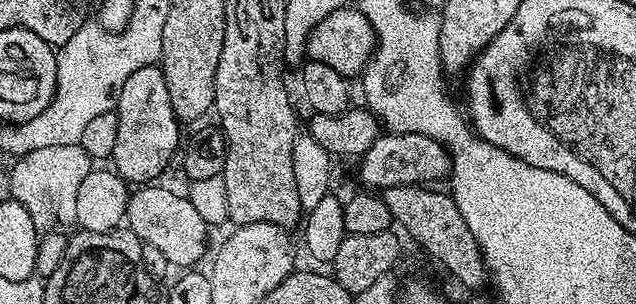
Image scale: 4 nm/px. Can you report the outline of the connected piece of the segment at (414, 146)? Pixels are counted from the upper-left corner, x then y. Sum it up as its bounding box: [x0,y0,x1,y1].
[357,132,452,190]

